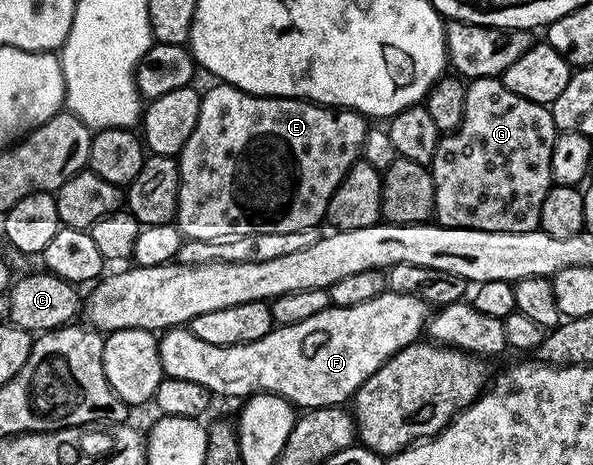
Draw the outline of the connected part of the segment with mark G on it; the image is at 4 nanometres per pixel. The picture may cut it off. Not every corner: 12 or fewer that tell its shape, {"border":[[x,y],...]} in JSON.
{"border":[[473,78],[430,166],[435,220],[540,228],[551,108]]}

